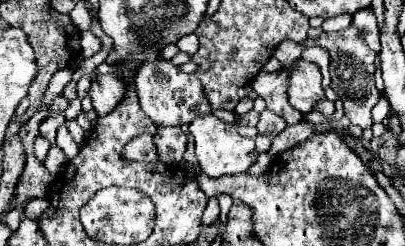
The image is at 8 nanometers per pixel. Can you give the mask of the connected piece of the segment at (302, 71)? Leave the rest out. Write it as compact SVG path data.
M299 59L295 67L289 67L289 85L287 85L289 103L301 113L309 113L313 103L323 99L321 71L315 63Z

